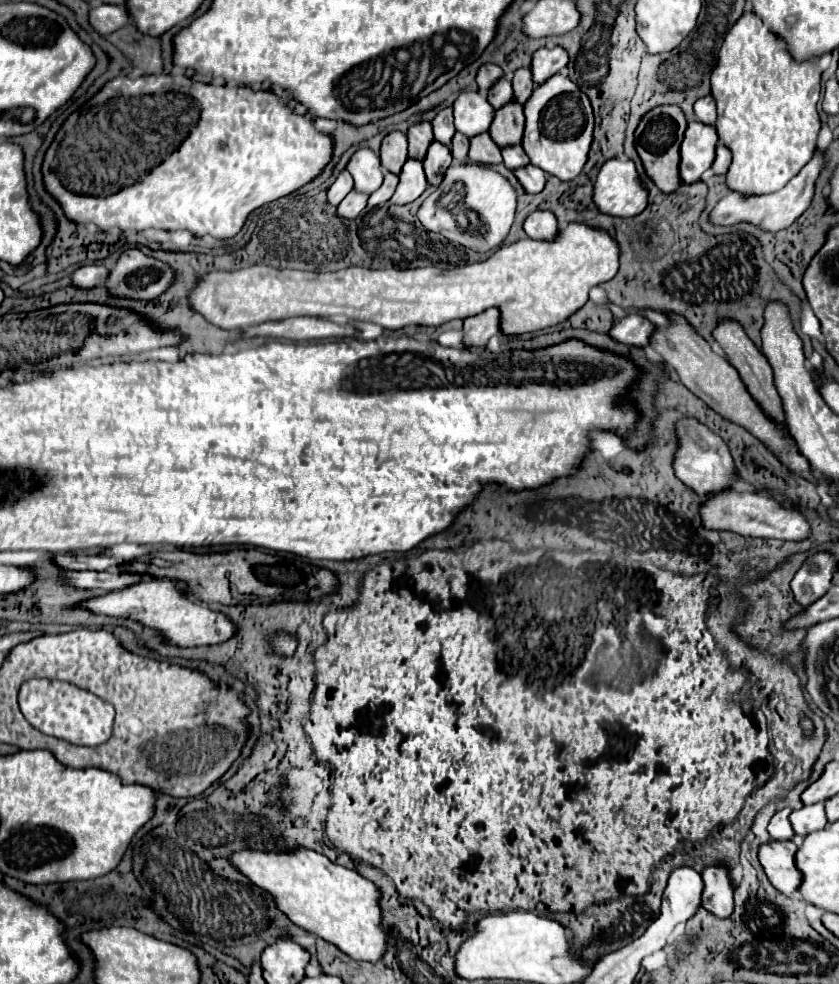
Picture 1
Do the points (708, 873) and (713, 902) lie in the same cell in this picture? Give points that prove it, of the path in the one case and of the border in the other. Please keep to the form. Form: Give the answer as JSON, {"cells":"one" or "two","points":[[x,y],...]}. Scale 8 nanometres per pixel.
{"cells":"one","points":[[719,896]]}

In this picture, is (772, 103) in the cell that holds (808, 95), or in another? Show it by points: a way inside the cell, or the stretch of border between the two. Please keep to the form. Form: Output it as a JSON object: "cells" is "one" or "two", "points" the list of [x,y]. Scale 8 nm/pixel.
{"cells":"one","points":[[790,98]]}

